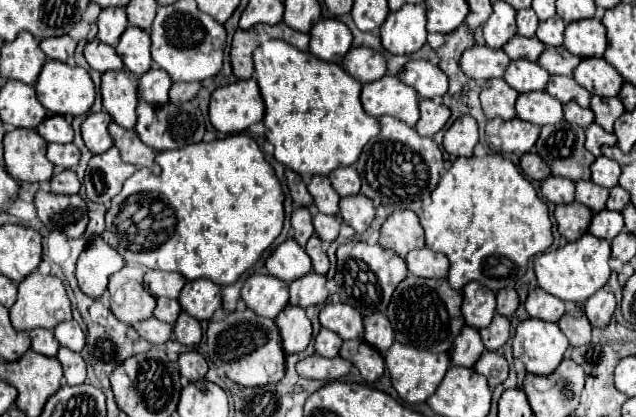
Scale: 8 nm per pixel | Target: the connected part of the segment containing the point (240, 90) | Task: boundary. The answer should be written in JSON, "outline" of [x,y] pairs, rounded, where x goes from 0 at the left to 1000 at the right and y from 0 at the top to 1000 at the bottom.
{"outline":[[[398,189],[341,209],[329,247],[332,300],[347,319],[379,319],[414,285],[414,237]]]}

